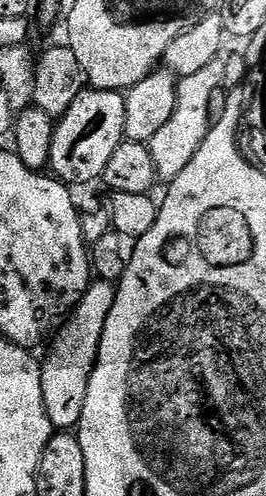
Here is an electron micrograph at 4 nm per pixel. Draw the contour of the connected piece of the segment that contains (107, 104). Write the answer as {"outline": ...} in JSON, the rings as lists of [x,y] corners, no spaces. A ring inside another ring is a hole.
{"outline":[[[88,87],[76,98],[73,106],[69,106],[67,113],[58,117],[53,133],[50,171],[68,186],[99,180],[113,150],[123,143],[124,130],[124,93]]]}

